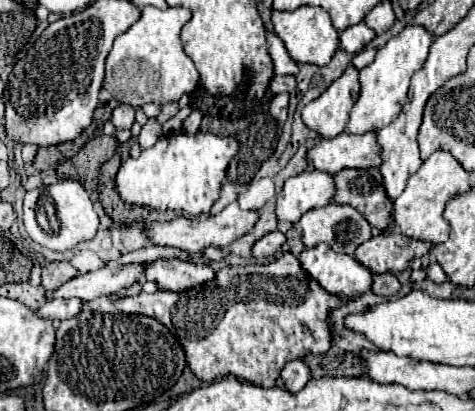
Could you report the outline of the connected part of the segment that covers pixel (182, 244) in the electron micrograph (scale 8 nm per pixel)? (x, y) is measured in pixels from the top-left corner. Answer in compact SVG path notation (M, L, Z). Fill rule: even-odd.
M238 202L228 204L220 214L216 216L206 216L206 218L174 218L172 222L154 222L146 228L150 240L156 246L174 246L186 252L202 252L208 246L214 248L226 248L230 242L242 238L246 232L250 232L250 228L254 228L254 224L258 222L258 210L244 210L238 206Z

